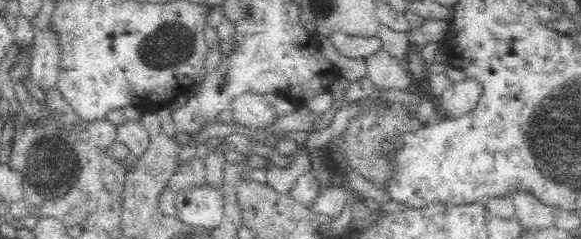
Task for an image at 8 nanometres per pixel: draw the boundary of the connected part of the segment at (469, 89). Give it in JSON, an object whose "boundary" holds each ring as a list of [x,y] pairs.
{"boundary":[[[466,78],[457,83],[451,83],[447,91],[436,98],[436,107],[440,118],[456,119],[469,114],[481,96],[482,87],[477,80]]]}

